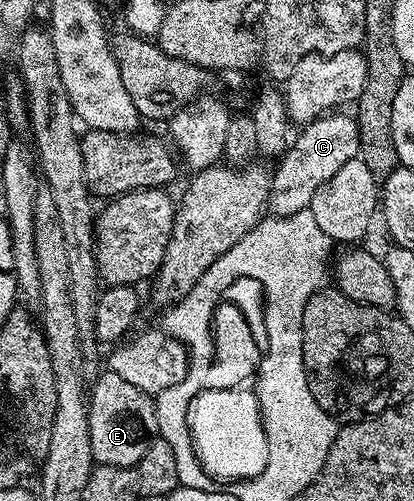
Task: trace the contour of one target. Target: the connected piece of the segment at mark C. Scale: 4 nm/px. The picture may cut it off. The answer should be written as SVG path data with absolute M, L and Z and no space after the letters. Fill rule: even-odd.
M335 111L318 116L306 124L280 156L277 171L270 180L268 210L278 218L306 210L314 194L347 163L360 154L359 131L354 116Z

